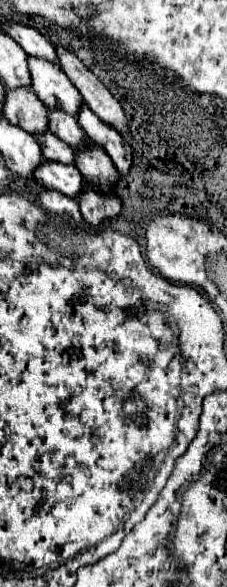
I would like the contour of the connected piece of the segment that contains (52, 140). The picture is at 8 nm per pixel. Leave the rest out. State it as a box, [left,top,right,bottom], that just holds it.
[38,133,76,165]

